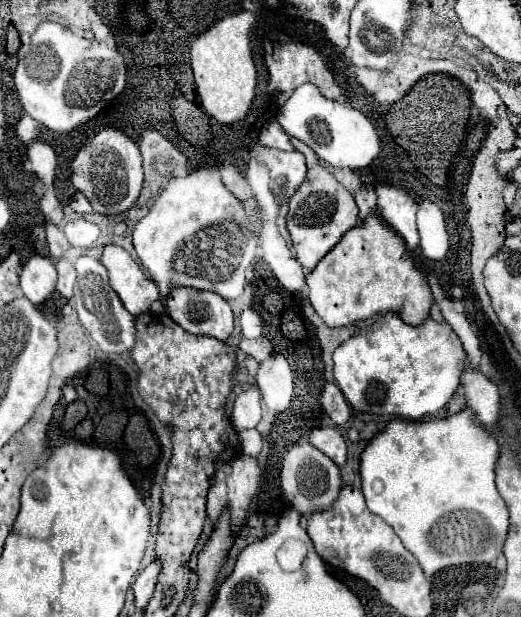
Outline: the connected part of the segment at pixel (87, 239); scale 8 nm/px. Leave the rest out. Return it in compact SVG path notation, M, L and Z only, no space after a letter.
M74 219L68 223L68 241L72 247L92 247L96 239L98 239L98 225L84 219Z

